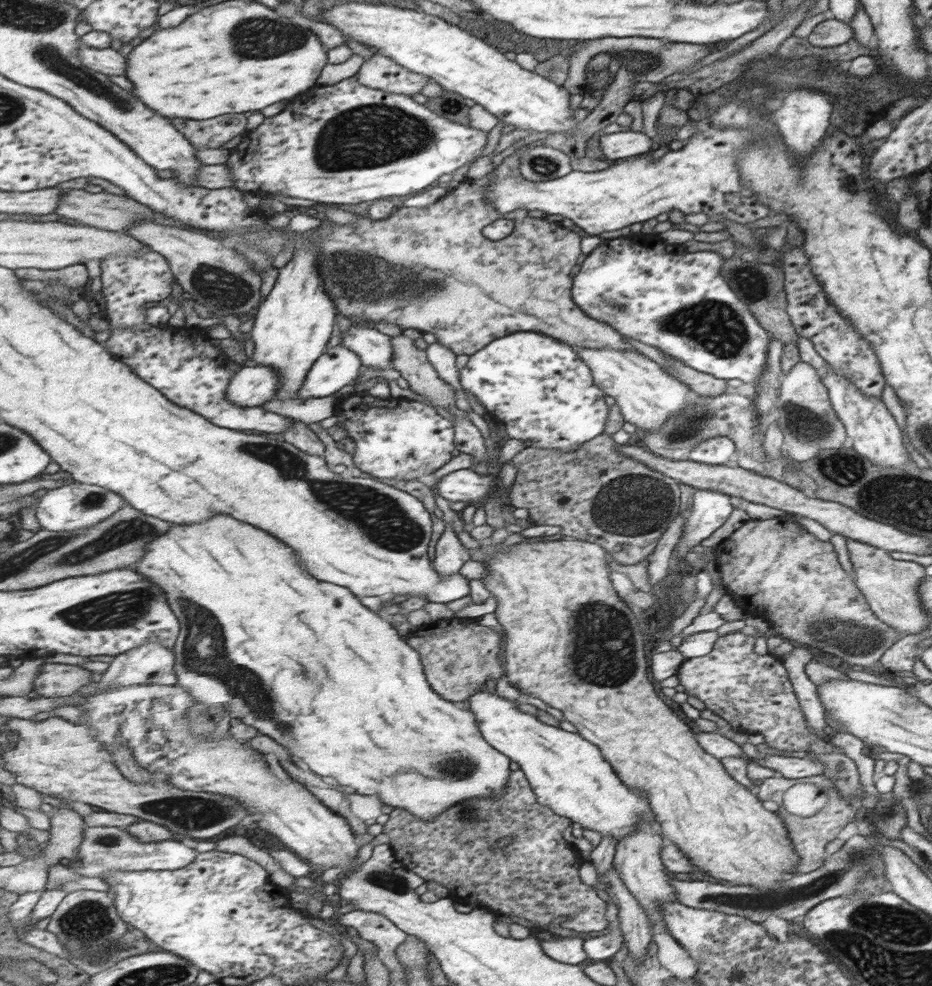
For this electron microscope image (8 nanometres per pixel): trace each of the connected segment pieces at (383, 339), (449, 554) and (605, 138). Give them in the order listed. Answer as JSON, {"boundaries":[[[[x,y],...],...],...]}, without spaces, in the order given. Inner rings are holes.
{"boundaries":[[[[353,321],[352,326],[343,332],[343,345],[355,350],[363,365],[391,368],[391,337],[372,325]]],[[[445,523],[444,534],[440,536],[434,556],[434,570],[446,576],[447,574],[456,574],[464,566],[465,562],[471,559],[469,550],[460,543],[453,527]]],[[[621,131],[604,134],[599,138],[603,158],[617,162],[651,152],[651,144],[650,137],[641,131]]]]}

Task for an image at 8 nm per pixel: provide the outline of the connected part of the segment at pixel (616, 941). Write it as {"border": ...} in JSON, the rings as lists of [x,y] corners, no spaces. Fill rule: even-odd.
{"border":[[[612,899],[608,904],[610,904],[610,907],[608,907],[606,915],[611,922],[611,926],[608,927],[608,934],[596,936],[596,938],[590,937],[583,944],[583,950],[590,961],[604,960],[608,962],[625,943],[622,930],[619,927],[618,907],[616,907],[616,903]]]}

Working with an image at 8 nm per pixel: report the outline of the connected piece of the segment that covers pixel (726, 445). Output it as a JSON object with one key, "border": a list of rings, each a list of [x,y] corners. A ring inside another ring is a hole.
{"border":[[[718,435],[698,444],[687,457],[688,460],[696,463],[724,465],[730,460],[730,456],[736,454],[736,452],[734,441]]]}

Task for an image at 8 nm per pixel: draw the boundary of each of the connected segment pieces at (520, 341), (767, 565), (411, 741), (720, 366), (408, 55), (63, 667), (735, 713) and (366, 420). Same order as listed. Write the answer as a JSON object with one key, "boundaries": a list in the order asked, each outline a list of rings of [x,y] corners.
{"boundaries":[[[[515,332],[493,340],[488,346],[469,355],[469,360],[459,371],[461,388],[486,409],[494,412],[504,425],[501,433],[510,439],[526,442],[528,447],[574,452],[584,443],[603,435],[608,422],[609,407],[604,402],[604,390],[595,384],[591,368],[578,355],[576,349],[563,341],[542,332]]],[[[787,517],[750,519],[718,545],[714,553],[726,590],[733,596],[762,596],[762,600],[750,600],[750,604],[768,610],[766,619],[771,624],[772,634],[787,642],[794,640],[837,661],[842,658],[844,662],[858,666],[878,666],[884,652],[902,637],[894,627],[875,615],[866,597],[842,569],[832,544],[818,540]]],[[[228,513],[214,515],[207,521],[204,524],[173,524],[172,530],[149,542],[148,554],[141,558],[142,562],[132,566],[140,574],[146,574],[150,582],[156,582],[158,586],[164,588],[164,592],[168,594],[168,602],[176,608],[176,614],[182,620],[181,635],[176,646],[178,655],[176,674],[181,676],[181,681],[175,685],[188,688],[195,696],[196,704],[222,705],[232,712],[231,715],[234,718],[244,718],[242,720],[244,723],[256,726],[264,734],[276,738],[294,756],[300,756],[304,762],[308,762],[314,772],[322,776],[338,778],[344,786],[356,788],[358,790],[356,794],[366,794],[366,796],[376,794],[383,804],[392,806],[394,809],[406,809],[423,821],[435,819],[436,815],[446,811],[453,804],[474,797],[501,799],[501,794],[510,778],[509,756],[484,740],[474,712],[462,710],[457,703],[452,704],[440,698],[432,690],[422,672],[418,652],[410,648],[398,636],[398,632],[392,630],[392,626],[386,620],[382,620],[378,614],[362,606],[360,598],[350,588],[316,580],[310,572],[306,572],[300,566],[298,554],[294,554],[294,548],[282,542],[280,538],[272,536],[270,532],[256,528],[252,524],[240,522]]],[[[633,233],[626,237],[604,239],[590,254],[576,274],[573,296],[588,315],[604,321],[621,335],[640,340],[676,357],[690,368],[721,378],[739,378],[758,392],[759,380],[767,367],[768,334],[758,324],[751,310],[740,300],[721,275],[724,257],[714,251],[682,254],[666,243],[652,244],[650,234]]],[[[350,1],[346,4],[336,5],[334,10],[330,9],[329,11],[326,11],[323,14],[323,18],[325,18],[326,23],[334,25],[343,33],[343,36],[348,41],[348,44],[359,42],[360,45],[364,45],[364,47],[367,47],[374,54],[379,53],[384,57],[388,57],[388,59],[396,61],[396,64],[403,66],[412,72],[416,72],[416,74],[423,74],[424,76],[431,78],[432,81],[436,81],[444,89],[457,92],[464,98],[470,98],[470,100],[474,100],[474,102],[482,105],[486,110],[488,110],[488,112],[496,115],[500,122],[505,122],[508,125],[512,124],[516,128],[522,130],[535,130],[536,132],[548,132],[548,134],[554,134],[556,132],[572,132],[576,127],[577,123],[574,123],[574,119],[572,119],[574,111],[571,111],[569,107],[569,98],[571,93],[568,92],[566,88],[561,85],[557,85],[555,81],[548,80],[547,77],[540,76],[539,73],[537,73],[535,70],[529,71],[528,69],[518,66],[516,62],[508,60],[508,58],[506,58],[502,52],[498,52],[494,46],[488,46],[486,42],[482,42],[482,40],[474,38],[472,34],[468,34],[466,30],[460,30],[458,26],[452,26],[452,24],[444,22],[444,19],[438,18],[438,16],[424,13],[424,11],[420,9],[415,11],[412,9],[402,9],[396,6],[384,5],[382,3],[371,3],[370,1]]],[[[46,663],[41,671],[34,689],[46,698],[72,696],[83,686],[100,680],[97,674],[80,665]]],[[[740,631],[718,637],[706,656],[686,658],[676,675],[678,683],[688,695],[702,700],[706,709],[729,722],[734,730],[762,734],[770,748],[810,751],[810,744],[824,738],[807,726],[783,659],[770,653],[755,653],[755,638],[756,635],[744,635]]],[[[358,392],[343,403],[337,414],[338,424],[355,441],[355,465],[373,478],[416,480],[446,465],[456,445],[452,421],[422,402],[406,399],[378,399]]]]}

